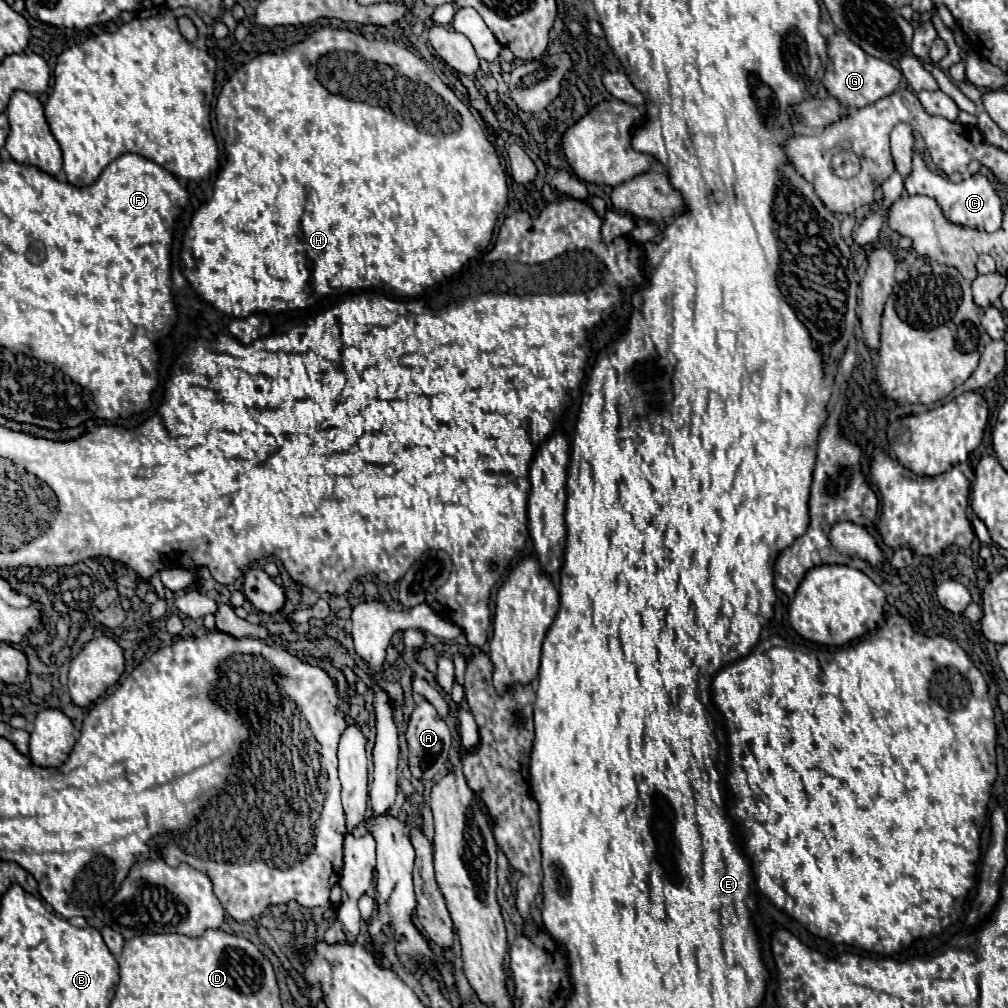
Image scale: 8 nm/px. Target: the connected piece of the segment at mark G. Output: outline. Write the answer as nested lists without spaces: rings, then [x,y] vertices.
[[[834,34],[832,38],[828,38],[828,58],[830,62],[826,66],[824,86],[846,108],[864,108],[868,104],[874,104],[876,100],[890,96],[900,86],[902,74],[898,68],[866,54],[860,46],[850,42],[844,34]]]

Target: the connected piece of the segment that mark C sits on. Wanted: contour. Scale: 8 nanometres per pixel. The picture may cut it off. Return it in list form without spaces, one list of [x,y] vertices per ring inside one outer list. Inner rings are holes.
[[[914,154],[914,168],[912,168],[910,176],[904,180],[904,186],[906,186],[908,194],[926,194],[926,196],[932,196],[940,204],[944,216],[950,222],[954,222],[954,224],[976,226],[978,230],[984,230],[984,232],[996,232],[1000,228],[1000,224],[1002,224],[1002,202],[1000,202],[998,194],[994,192],[994,188],[988,182],[986,176],[974,174],[974,176],[964,178],[960,184],[954,184],[946,176],[930,172],[926,168],[922,156]]]

